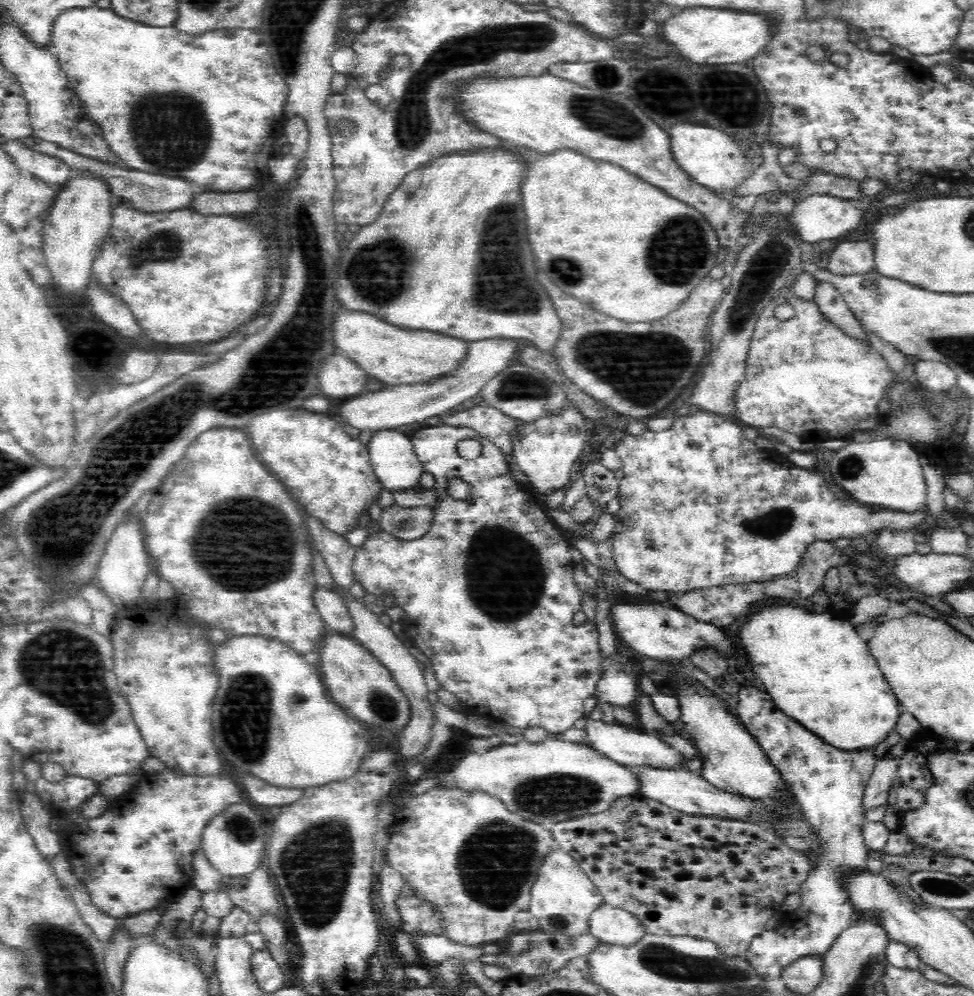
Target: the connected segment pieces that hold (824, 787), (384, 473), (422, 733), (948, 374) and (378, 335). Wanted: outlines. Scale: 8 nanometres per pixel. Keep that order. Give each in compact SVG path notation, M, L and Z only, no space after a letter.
M748 686L739 690L737 695L736 712L745 732L756 740L769 764L788 784L793 800L797 802L796 809L800 809L805 824L821 846L821 856L816 860L818 865L798 889L802 905L782 926L769 926L755 936L744 954L764 980L780 979L782 972L800 957L826 953L854 922L856 908L846 890L846 880L850 876L862 875L866 870L870 850L863 838L866 820L862 800L878 759L876 754L840 754L840 749L825 744L820 737L812 738L808 729L777 708L766 691Z
M390 428L374 432L367 439L369 459L383 488L402 490L418 486L425 470L414 452L411 434Z
M338 586L338 593L343 597L354 623L354 634L352 634L352 638L368 649L372 655L378 658L380 663L388 668L390 673L392 673L392 678L396 681L396 684L401 688L401 691L406 695L407 701L410 703L411 720L397 734L399 738L398 744L400 745L398 754L402 761L410 764L412 763L412 758L418 754L422 754L426 745L429 743L432 736L433 724L436 719L432 712L435 702L425 685L424 677L422 676L423 670L418 668L418 660L414 658L406 646L407 640L398 638L390 627L385 626L378 619L379 615L376 615L376 613L370 611L364 605L363 600L354 599L348 592L348 589L344 587Z
M919 361L914 364L914 377L929 390L951 390L957 386L957 374L946 364L937 361Z
M337 308L334 322L334 343L365 371L369 378L382 380L390 386L429 382L452 373L464 361L469 344L464 339L438 334L408 334L408 330L392 330L368 314L344 314Z

